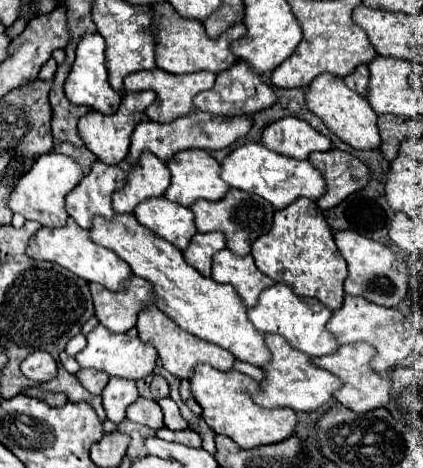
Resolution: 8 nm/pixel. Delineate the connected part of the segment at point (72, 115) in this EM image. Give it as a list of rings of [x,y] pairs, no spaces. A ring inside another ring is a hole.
[[[52,83],[50,89],[50,105],[54,109],[54,119],[52,119],[52,137],[56,141],[66,141],[76,147],[82,147],[82,139],[76,133],[78,119],[88,113],[90,109],[84,105],[74,105],[64,97],[64,91],[58,83]]]

